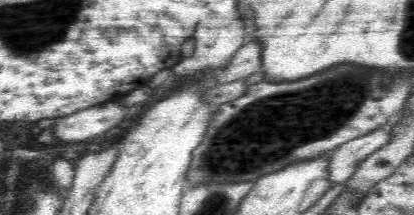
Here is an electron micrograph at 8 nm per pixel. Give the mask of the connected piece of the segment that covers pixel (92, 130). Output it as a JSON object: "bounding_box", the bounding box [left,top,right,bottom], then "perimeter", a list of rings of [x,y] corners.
{"bounding_box":[55,99,127,143],"perimeter":[[[117,99],[99,104],[97,107],[77,111],[69,117],[61,117],[55,123],[55,137],[71,143],[97,137],[109,131],[111,127],[119,125],[127,109],[127,106]]]}

